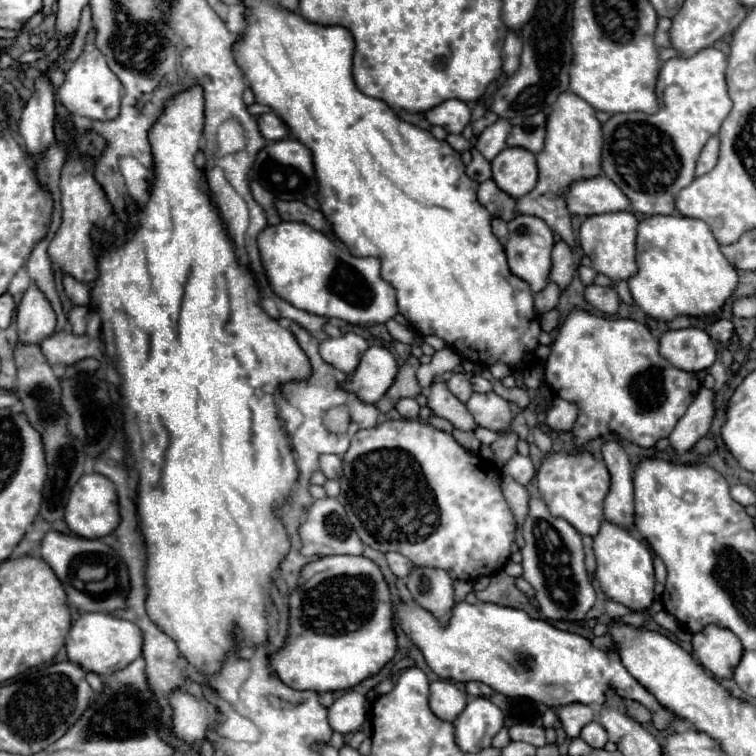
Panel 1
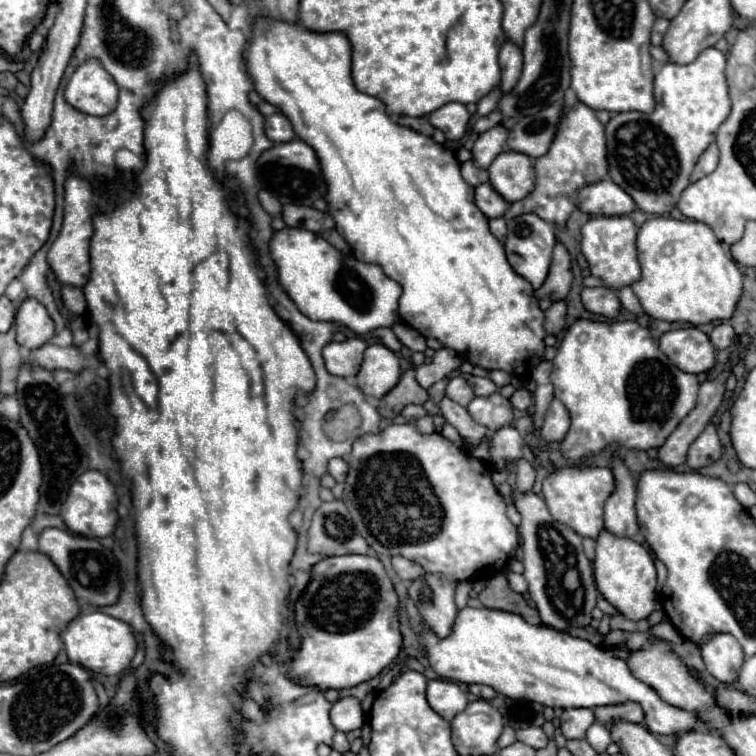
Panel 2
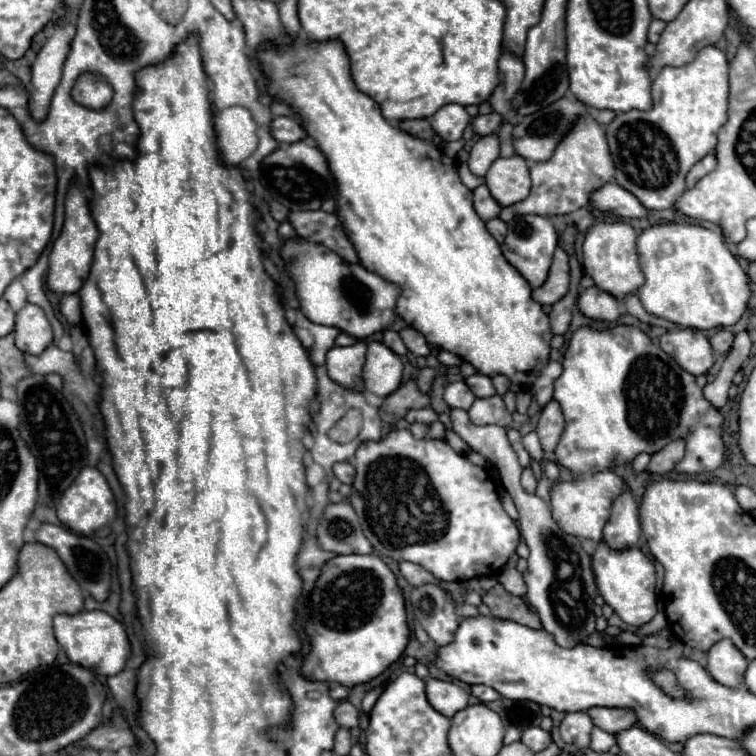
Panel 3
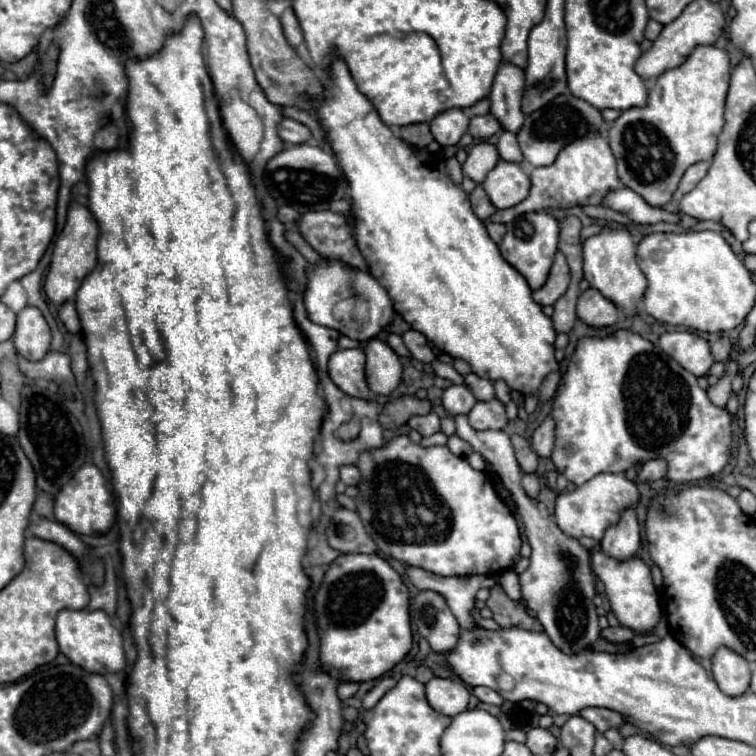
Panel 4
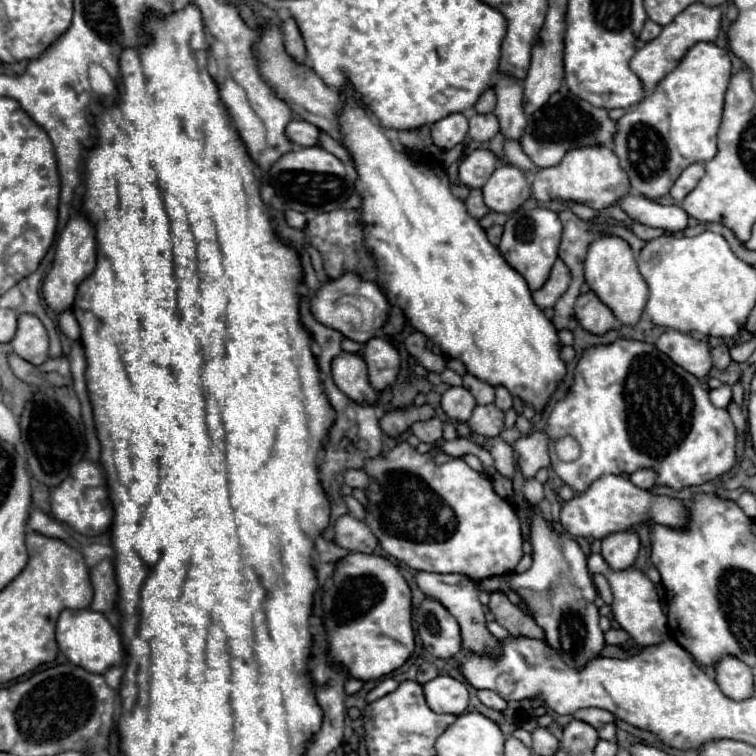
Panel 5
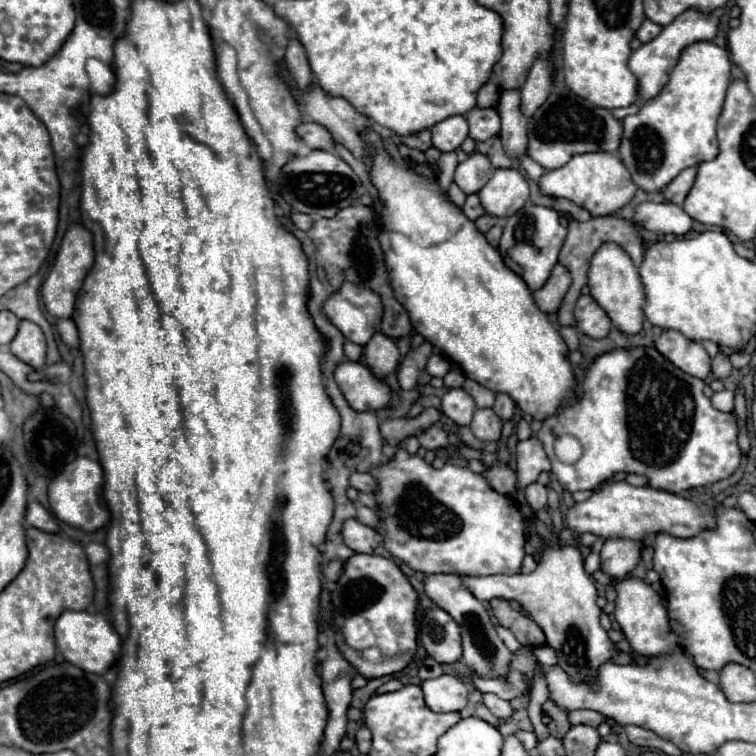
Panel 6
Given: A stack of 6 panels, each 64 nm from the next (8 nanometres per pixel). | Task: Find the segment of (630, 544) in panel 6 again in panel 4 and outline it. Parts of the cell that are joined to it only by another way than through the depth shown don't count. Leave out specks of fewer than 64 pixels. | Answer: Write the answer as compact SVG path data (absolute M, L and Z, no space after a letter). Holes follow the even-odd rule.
M626 510L620 522L604 532L600 544L602 544L602 552L618 562L626 562L634 558L640 546L640 528L636 522L636 512Z

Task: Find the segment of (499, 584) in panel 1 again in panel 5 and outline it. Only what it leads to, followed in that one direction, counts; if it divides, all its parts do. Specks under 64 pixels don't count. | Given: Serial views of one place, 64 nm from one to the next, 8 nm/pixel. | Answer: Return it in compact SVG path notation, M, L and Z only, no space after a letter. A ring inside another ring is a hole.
M494 592L490 594L490 612L496 616L496 622L502 624L512 636L524 636L524 638L538 638L544 640L542 628L528 616L520 606L514 606L506 594Z

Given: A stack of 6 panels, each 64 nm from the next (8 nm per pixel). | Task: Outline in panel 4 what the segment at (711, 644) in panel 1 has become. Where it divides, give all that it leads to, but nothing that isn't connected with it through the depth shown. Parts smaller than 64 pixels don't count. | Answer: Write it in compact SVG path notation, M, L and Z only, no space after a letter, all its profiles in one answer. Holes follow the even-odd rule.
M720 648L712 658L714 680L728 696L744 694L750 688L750 670L752 666L730 648Z

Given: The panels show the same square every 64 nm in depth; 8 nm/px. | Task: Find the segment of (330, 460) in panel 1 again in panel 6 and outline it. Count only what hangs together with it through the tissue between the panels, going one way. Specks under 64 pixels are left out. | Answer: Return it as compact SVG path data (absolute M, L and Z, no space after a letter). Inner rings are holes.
M354 472L350 476L350 486L356 488L358 492L374 492L378 490L378 482L374 482L372 474L362 474L362 472Z

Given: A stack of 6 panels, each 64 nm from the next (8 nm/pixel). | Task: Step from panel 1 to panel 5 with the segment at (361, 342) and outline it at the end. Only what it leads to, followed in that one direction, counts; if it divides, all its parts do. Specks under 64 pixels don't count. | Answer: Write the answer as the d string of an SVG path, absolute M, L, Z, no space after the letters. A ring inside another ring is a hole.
M346 354L334 358L332 362L332 378L336 386L358 404L374 404L378 400L378 390L374 390L368 382L368 372L362 356Z

